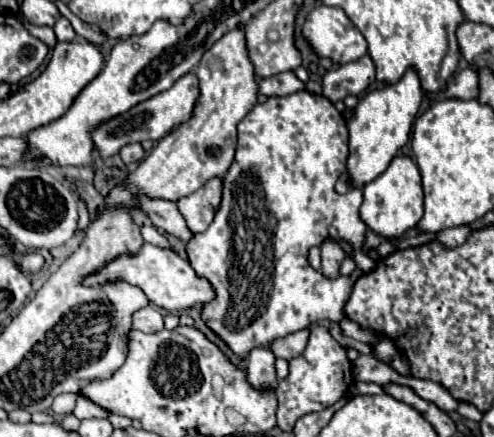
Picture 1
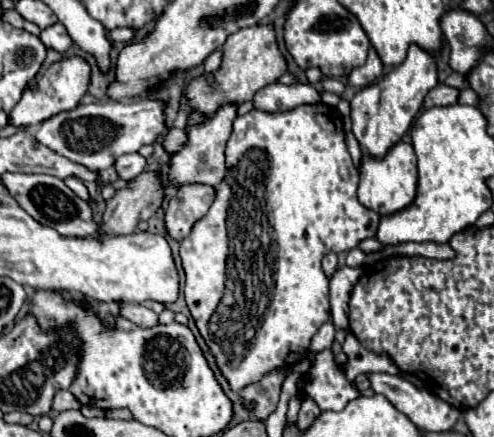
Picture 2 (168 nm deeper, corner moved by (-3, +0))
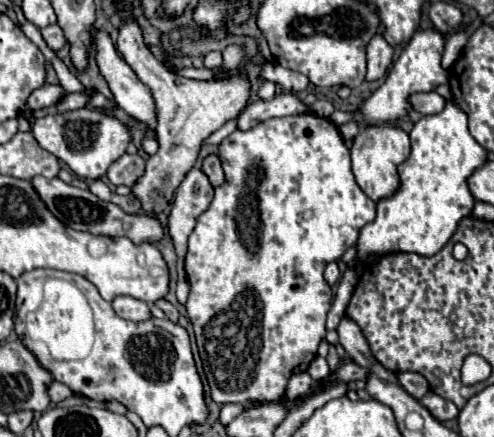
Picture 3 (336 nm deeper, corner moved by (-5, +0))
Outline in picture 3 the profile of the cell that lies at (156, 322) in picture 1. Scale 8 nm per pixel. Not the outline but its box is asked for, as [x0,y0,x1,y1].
[112,296,152,322]

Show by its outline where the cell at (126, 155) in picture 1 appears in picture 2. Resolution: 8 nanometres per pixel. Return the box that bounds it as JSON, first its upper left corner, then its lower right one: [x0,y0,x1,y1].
[114,152,146,180]

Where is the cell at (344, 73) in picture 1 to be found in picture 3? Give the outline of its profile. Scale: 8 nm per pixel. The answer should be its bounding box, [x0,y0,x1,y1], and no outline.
[366,34,394,80]

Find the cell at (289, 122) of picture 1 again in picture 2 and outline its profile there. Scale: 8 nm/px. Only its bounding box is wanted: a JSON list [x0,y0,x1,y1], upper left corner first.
[180,104,380,392]

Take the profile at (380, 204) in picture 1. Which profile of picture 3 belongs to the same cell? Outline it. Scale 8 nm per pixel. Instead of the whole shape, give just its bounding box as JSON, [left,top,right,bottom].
[352,124,410,202]

